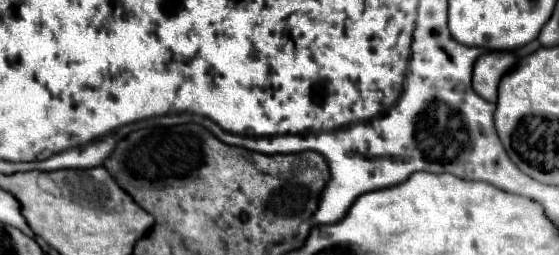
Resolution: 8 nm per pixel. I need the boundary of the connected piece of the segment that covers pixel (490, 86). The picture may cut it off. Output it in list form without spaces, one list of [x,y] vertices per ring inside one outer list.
[[[496,51],[496,53],[484,53],[474,63],[474,75],[472,75],[472,89],[486,101],[496,103],[496,91],[500,77],[516,65],[518,57],[508,51]]]

